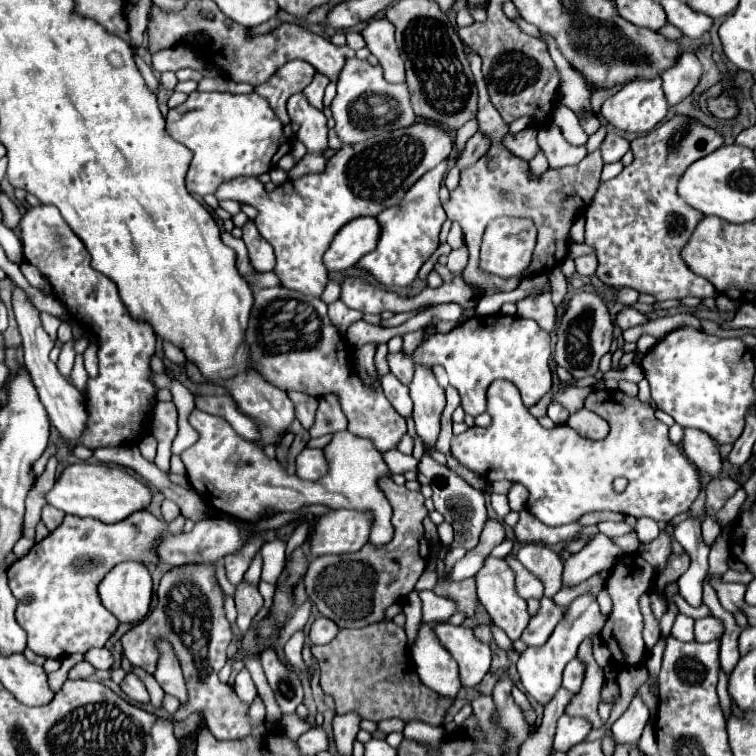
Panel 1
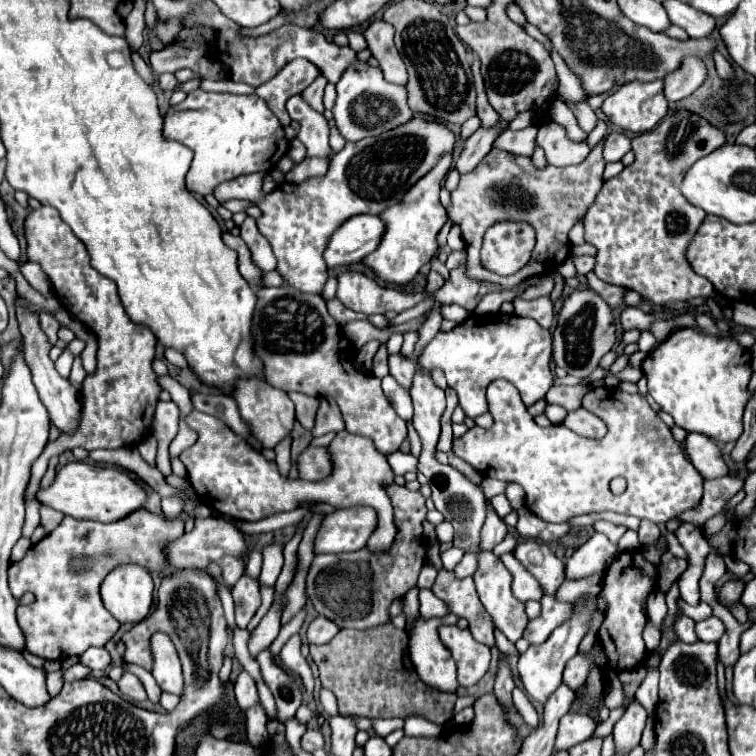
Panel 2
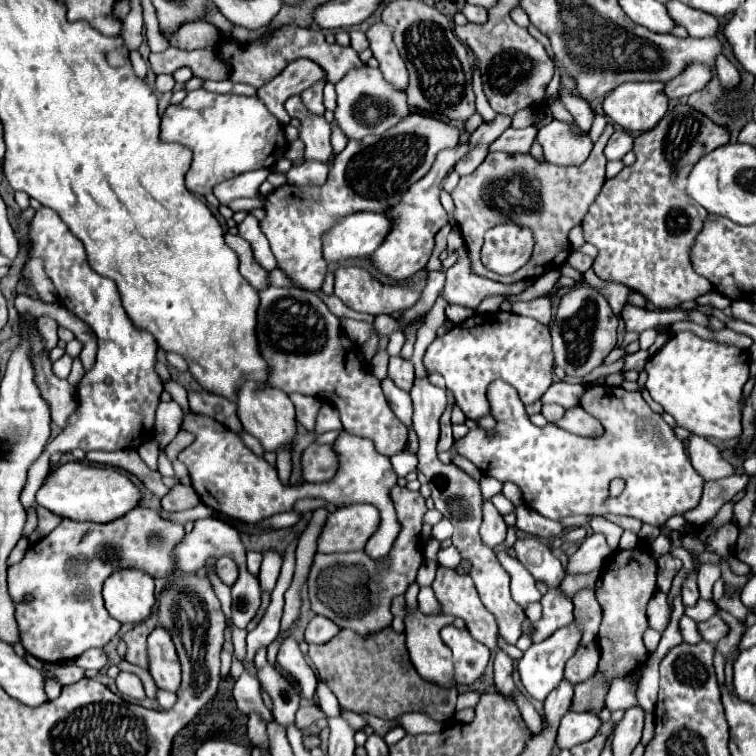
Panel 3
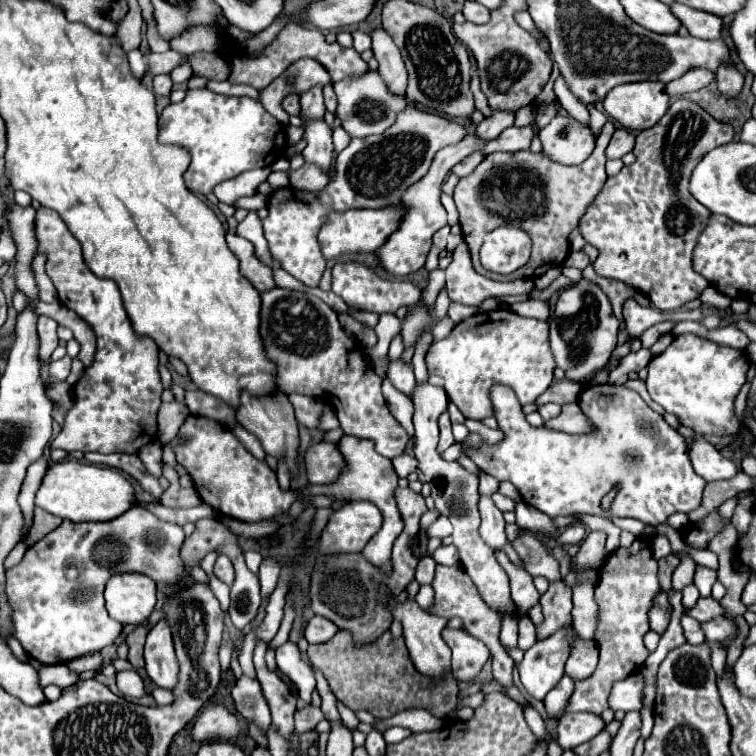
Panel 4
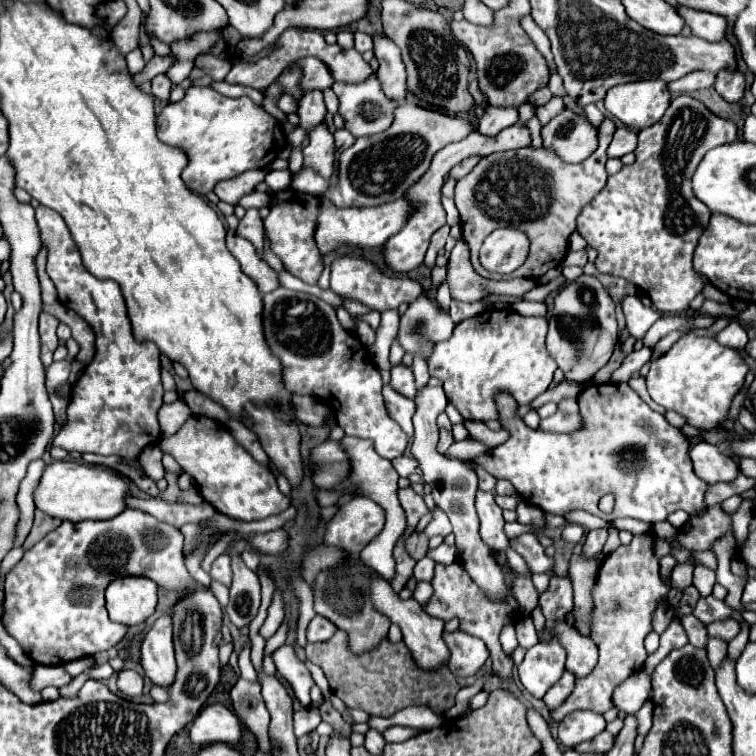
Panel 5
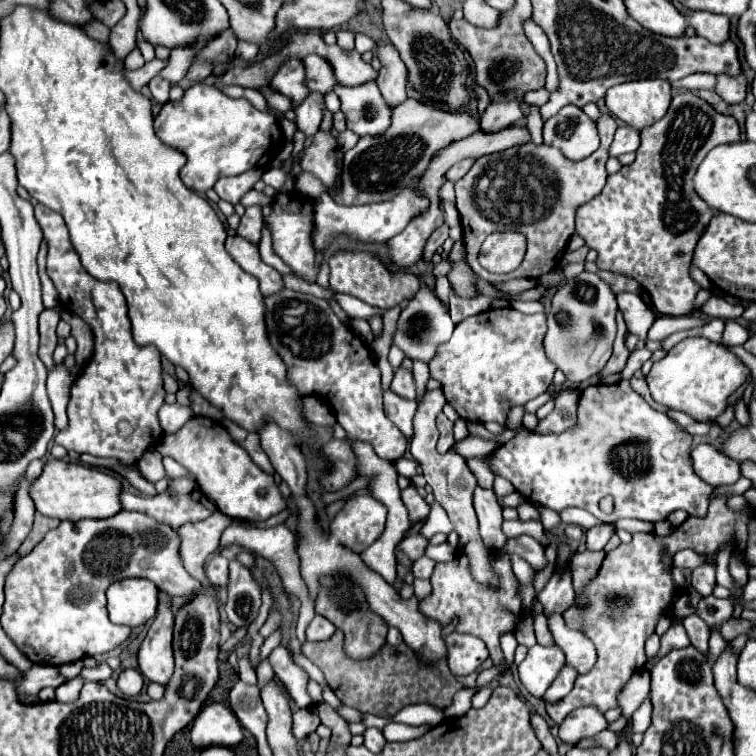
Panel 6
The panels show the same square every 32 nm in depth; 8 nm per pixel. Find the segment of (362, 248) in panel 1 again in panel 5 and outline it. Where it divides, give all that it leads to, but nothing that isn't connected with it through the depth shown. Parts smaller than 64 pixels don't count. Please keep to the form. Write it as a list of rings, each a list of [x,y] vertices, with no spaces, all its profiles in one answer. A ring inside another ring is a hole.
[[[400,196],[388,204],[380,206],[358,206],[358,208],[338,208],[330,200],[324,200],[320,204],[320,214],[318,214],[318,230],[316,230],[316,246],[322,254],[330,254],[336,250],[340,244],[348,242],[352,246],[364,246],[364,248],[374,248],[386,244],[390,236],[400,232],[416,210],[418,204],[408,200],[408,196]]]

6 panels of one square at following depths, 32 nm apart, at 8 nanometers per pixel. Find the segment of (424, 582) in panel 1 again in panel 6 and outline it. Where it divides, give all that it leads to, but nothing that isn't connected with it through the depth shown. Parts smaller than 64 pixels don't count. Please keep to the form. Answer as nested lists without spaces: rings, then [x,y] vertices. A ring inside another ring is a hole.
[[[422,556],[422,558],[418,558],[418,560],[412,564],[412,572],[414,572],[416,578],[430,578],[434,564],[436,564],[436,562],[434,562],[432,558]]]

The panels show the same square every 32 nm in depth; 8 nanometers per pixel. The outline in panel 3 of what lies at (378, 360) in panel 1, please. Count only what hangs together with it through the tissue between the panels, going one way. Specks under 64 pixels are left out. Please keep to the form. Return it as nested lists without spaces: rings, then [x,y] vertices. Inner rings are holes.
[[[382,351],[375,355],[371,360],[372,373],[379,379],[383,380],[387,377],[389,356],[386,351]]]

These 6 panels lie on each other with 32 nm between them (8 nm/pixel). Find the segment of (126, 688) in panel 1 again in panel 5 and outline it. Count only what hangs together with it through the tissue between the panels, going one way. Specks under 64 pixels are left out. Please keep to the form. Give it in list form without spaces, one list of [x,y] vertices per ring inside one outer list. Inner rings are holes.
[[[120,670],[118,674],[118,690],[126,696],[140,696],[144,688],[144,680],[136,670]]]

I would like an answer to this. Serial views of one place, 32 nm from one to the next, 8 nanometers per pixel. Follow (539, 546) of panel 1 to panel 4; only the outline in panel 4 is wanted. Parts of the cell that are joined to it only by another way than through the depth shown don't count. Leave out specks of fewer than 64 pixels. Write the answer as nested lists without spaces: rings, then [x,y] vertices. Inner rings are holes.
[[[524,532],[524,534],[520,534],[512,542],[512,546],[518,552],[518,556],[522,558],[524,568],[532,576],[546,576],[548,580],[560,578],[560,574],[558,574],[558,562],[554,560],[552,554],[548,554],[546,546],[542,546],[542,542],[538,540],[536,534]]]

